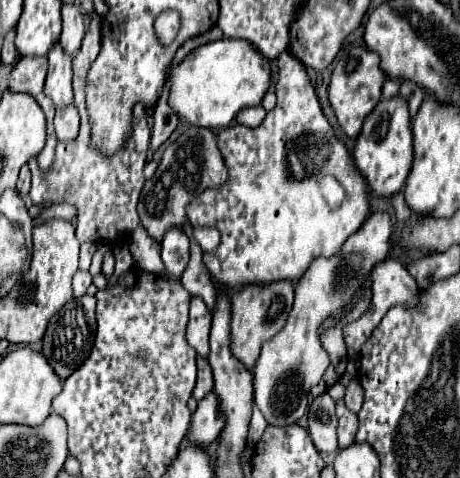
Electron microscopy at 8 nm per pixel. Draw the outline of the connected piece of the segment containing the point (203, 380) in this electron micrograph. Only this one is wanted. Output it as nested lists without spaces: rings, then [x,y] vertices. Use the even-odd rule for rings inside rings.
[[[198,357],[198,381],[196,381],[196,387],[194,387],[194,393],[192,397],[196,401],[204,399],[214,387],[214,379],[212,379],[212,369],[210,369],[210,363],[202,357]]]

